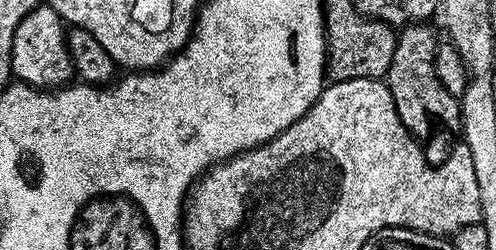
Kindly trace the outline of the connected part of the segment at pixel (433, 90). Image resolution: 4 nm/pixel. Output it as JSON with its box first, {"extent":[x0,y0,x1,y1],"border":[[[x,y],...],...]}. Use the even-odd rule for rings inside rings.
{"extent":[386,23,460,141],"border":[[[431,23],[407,25],[397,35],[394,62],[390,62],[390,70],[386,83],[394,98],[394,106],[398,110],[398,118],[402,118],[408,131],[417,140],[427,141],[427,136],[435,132],[460,132],[460,101],[450,90],[446,90],[436,69],[436,49],[438,39]]]}

